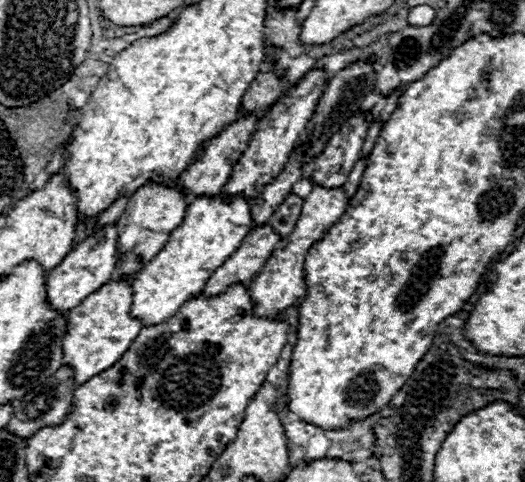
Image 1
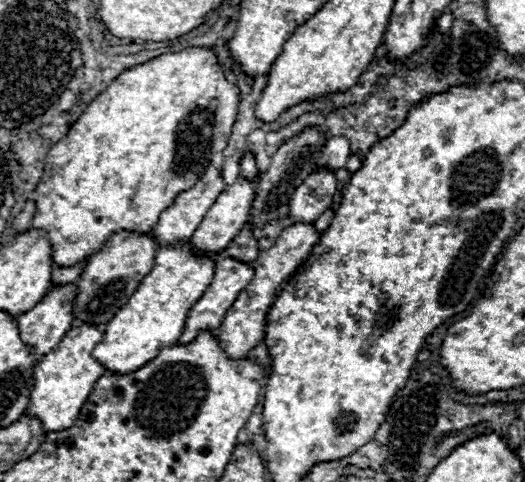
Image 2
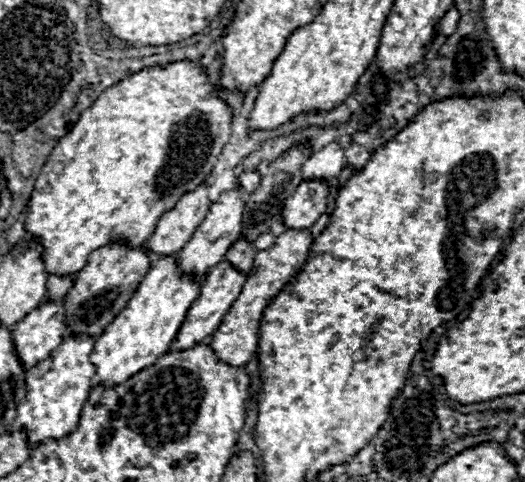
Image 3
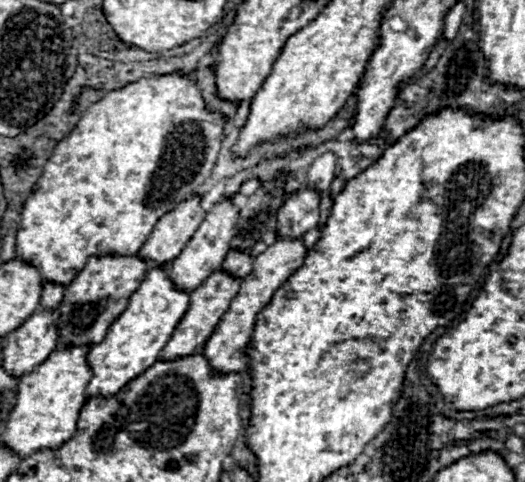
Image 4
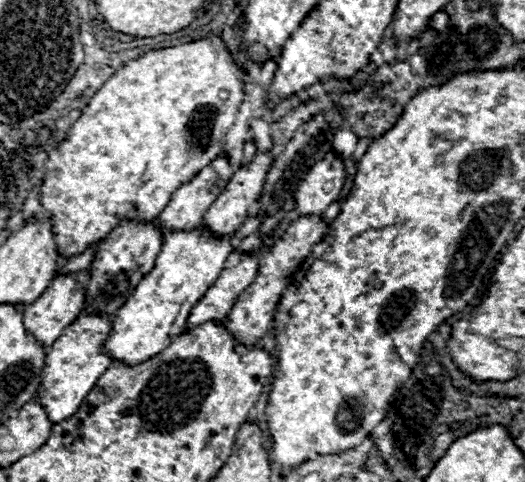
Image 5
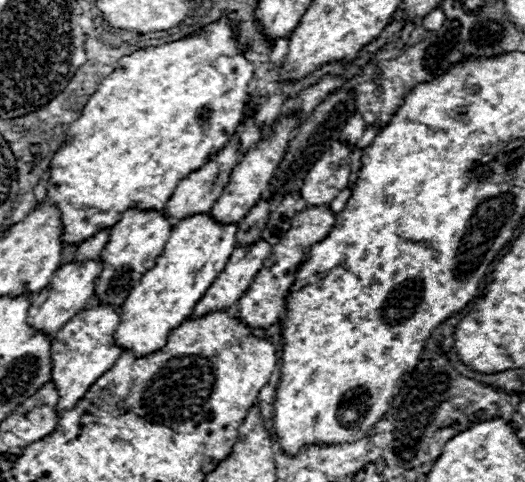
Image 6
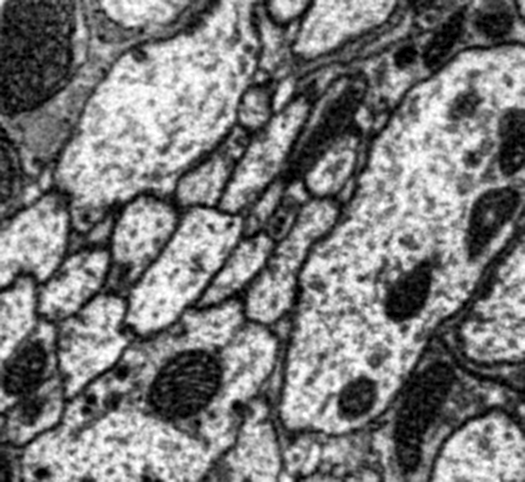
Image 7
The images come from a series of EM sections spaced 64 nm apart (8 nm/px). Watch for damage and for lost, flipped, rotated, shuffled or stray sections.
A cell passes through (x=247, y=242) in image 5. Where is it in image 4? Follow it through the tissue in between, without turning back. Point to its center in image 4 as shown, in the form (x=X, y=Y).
(x=238, y=265)

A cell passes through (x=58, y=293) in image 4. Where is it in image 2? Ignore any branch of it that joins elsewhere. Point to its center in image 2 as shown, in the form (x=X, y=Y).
(x=60, y=276)

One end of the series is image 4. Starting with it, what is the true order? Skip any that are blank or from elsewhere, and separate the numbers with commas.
4, 3, 2, 5, 6, 7, 1

